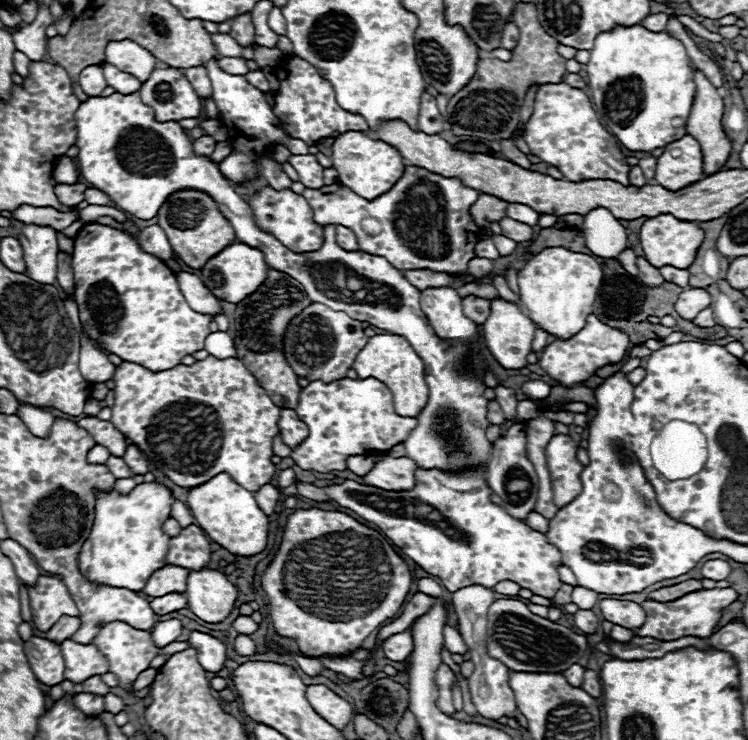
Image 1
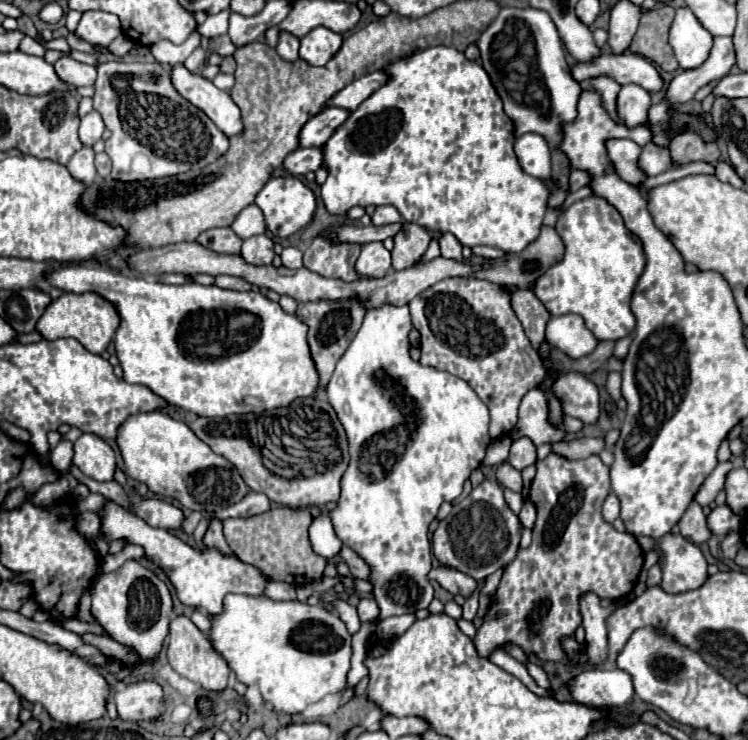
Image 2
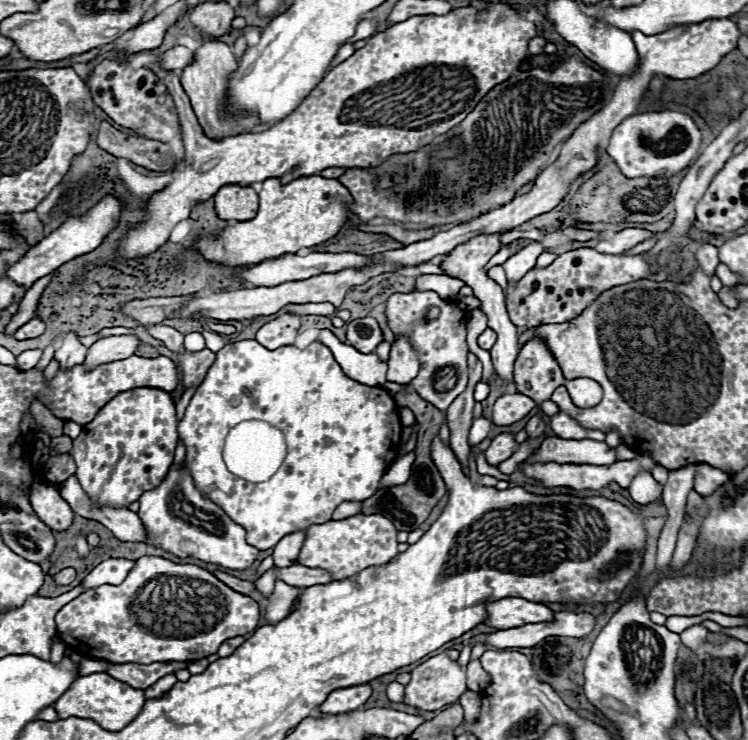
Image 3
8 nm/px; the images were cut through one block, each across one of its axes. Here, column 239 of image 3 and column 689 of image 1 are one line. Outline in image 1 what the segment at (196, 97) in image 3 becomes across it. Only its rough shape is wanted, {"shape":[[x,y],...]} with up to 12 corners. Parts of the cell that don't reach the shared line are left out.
{"shape":[[694,68],[696,96],[686,130],[716,174],[732,144],[722,130],[724,102]]}

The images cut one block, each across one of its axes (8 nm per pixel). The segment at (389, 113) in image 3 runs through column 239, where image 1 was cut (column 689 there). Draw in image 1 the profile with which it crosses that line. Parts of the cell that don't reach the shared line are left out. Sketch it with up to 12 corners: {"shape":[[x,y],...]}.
{"shape":[[692,136],[664,148],[656,182],[684,188],[704,178],[702,150]]}

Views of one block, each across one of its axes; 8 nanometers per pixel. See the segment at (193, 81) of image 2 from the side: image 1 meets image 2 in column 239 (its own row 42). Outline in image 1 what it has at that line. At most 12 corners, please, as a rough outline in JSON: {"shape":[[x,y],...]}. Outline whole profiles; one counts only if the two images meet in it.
{"shape":[[132,40],[106,44],[104,60],[138,76],[150,76],[156,58]]}

